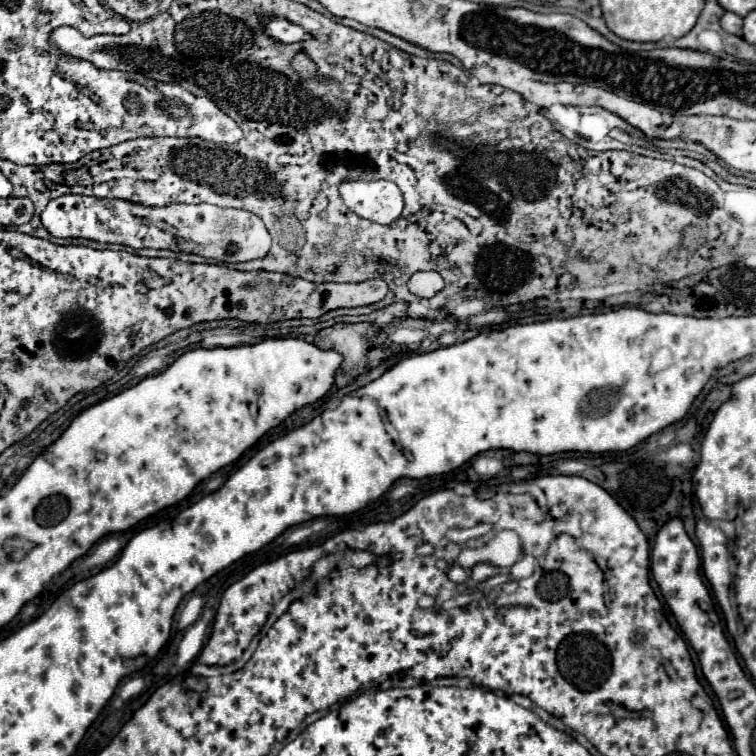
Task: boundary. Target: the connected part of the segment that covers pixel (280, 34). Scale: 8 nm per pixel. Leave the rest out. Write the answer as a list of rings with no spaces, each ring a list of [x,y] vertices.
[[[266,19],[264,31],[266,31],[266,35],[274,37],[280,43],[296,43],[296,41],[302,41],[302,39],[310,37],[304,27],[294,25],[286,19]]]

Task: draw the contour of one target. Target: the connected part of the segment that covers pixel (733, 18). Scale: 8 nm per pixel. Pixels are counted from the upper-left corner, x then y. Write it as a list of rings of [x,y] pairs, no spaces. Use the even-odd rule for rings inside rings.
[[[724,13],[720,19],[720,25],[724,31],[732,33],[732,35],[742,35],[742,17],[736,13]]]

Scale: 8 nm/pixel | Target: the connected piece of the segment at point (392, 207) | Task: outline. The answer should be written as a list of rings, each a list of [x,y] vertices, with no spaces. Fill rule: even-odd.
[[[346,179],[340,183],[340,195],[344,205],[374,223],[390,225],[396,221],[404,209],[402,193],[392,181],[360,181],[360,179]]]

